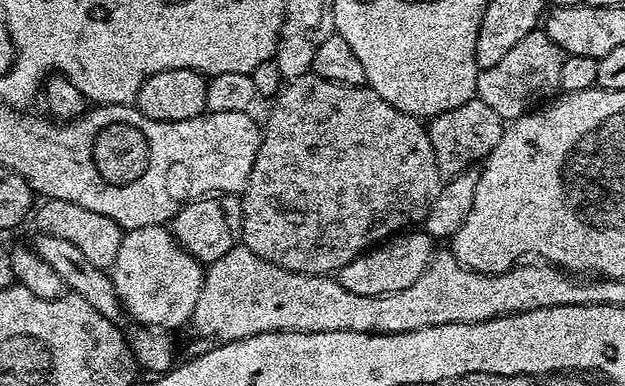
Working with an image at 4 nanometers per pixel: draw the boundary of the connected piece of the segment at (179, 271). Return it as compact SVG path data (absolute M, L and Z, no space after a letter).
M163 224L128 229L122 235L111 275L124 315L130 316L134 325L158 330L174 330L192 321L195 302L199 302L199 290L205 281L201 261L179 247L172 231Z

